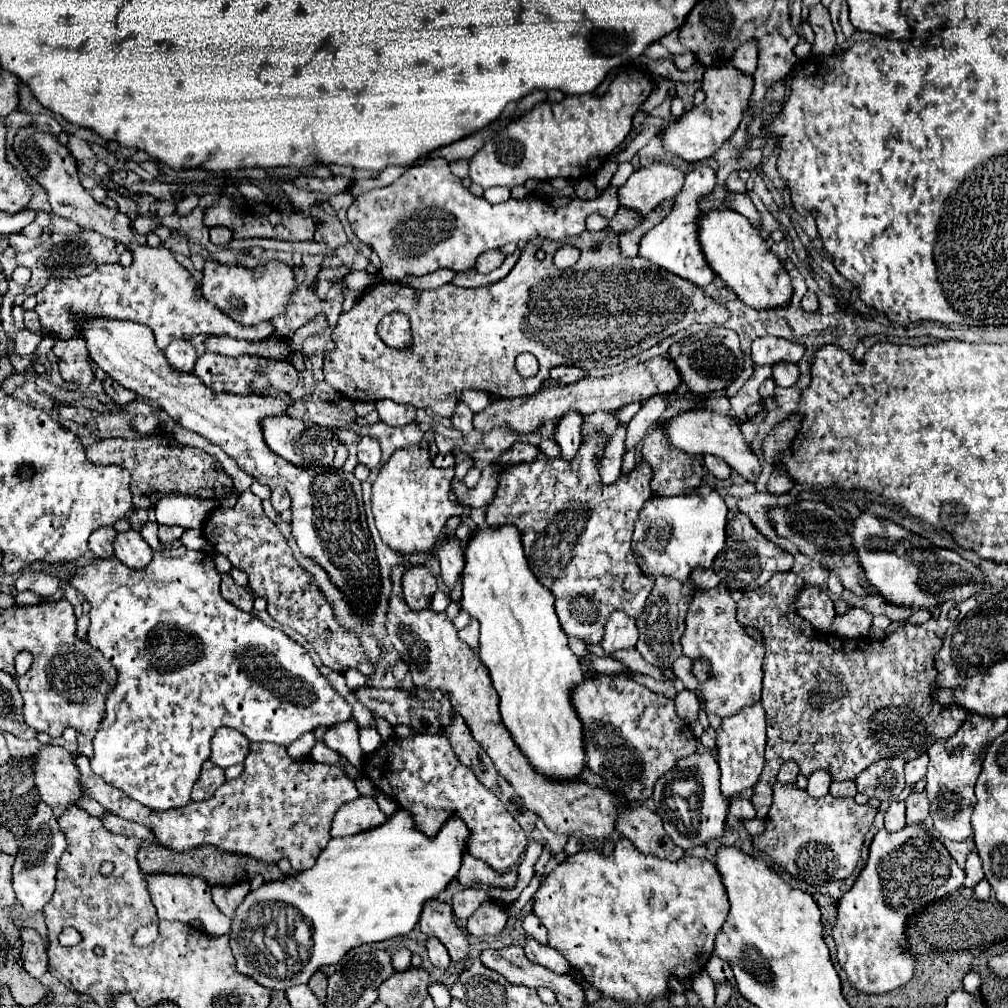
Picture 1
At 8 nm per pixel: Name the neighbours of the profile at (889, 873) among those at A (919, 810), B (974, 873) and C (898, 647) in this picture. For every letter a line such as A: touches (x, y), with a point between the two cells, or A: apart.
A: touches (914, 823)
B: touches (964, 878)
C: apart

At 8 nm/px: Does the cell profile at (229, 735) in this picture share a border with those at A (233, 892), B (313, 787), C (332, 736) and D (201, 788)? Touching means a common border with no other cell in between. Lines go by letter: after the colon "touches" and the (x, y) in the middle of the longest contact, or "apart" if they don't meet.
A: apart
B: touches (249, 751)
C: apart
D: touches (216, 764)

